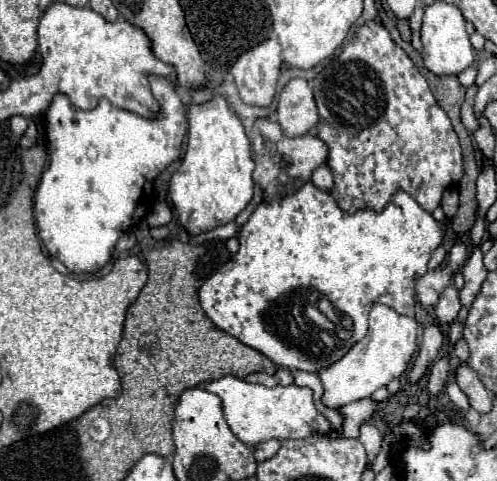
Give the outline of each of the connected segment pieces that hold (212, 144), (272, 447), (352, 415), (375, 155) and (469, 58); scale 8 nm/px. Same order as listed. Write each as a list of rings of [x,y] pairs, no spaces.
[[[217,94],[205,104],[187,104],[185,118],[189,124],[187,150],[171,178],[169,196],[177,210],[179,224],[189,234],[201,234],[235,220],[251,202],[255,162],[245,128],[225,96]]]
[[[267,440],[267,442],[261,442],[261,444],[257,444],[257,446],[253,448],[255,460],[257,460],[257,462],[265,462],[265,460],[269,460],[271,456],[275,456],[279,448],[281,448],[281,442],[279,442],[279,440]]]
[[[367,398],[367,400],[357,400],[357,402],[351,402],[351,404],[343,406],[343,408],[341,408],[341,414],[343,414],[343,418],[345,418],[345,422],[343,422],[343,432],[333,430],[333,432],[329,432],[329,436],[357,438],[357,436],[359,436],[359,426],[361,426],[363,422],[371,420],[373,414],[375,414],[379,408],[383,408],[383,406],[385,406],[385,402],[377,404],[377,402],[373,402],[371,398]]]
[[[375,20],[355,30],[343,52],[313,80],[313,92],[319,108],[317,136],[329,146],[327,166],[335,178],[331,196],[345,212],[381,212],[399,190],[413,196],[423,210],[433,212],[441,204],[443,192],[459,184],[463,176],[463,156],[447,112],[437,104],[427,80],[415,68],[407,52],[399,48],[389,32]]]
[[[435,2],[425,8],[423,26],[421,26],[421,40],[423,40],[423,62],[425,68],[437,76],[457,76],[465,68],[475,62],[475,50],[469,42],[469,34],[465,30],[465,18],[453,4]]]

